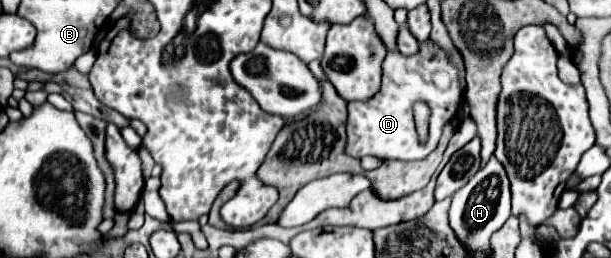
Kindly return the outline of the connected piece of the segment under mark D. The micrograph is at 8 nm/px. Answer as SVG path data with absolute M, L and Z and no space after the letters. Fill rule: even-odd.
M426 41L420 43L420 51L414 57L406 57L398 51L388 51L382 71L384 71L382 89L372 99L348 103L346 153L350 157L374 155L378 159L400 159L400 161L414 161L428 157L428 153L432 153L434 147L438 145L444 123L454 119L456 115L456 105L462 97L458 83L458 69L450 63L446 53L434 41ZM420 99L426 101L432 111L430 137L426 145L418 143L412 117L412 103Z

